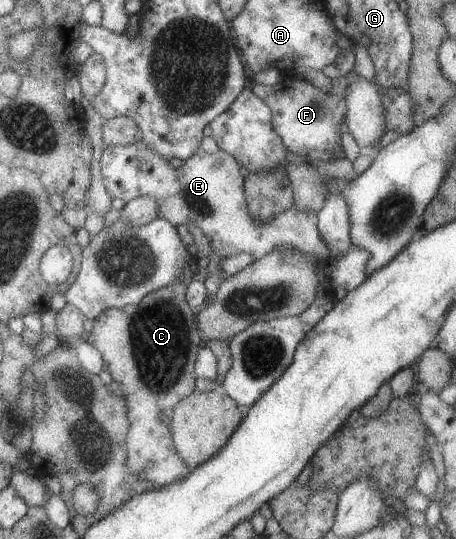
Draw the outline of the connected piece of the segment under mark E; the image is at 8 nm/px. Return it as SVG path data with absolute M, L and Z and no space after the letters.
M143 141L129 145L109 145L103 146L100 157L100 172L102 182L111 198L121 199L126 202L136 197L151 197L157 203L157 213L159 217L166 219L171 225L192 225L201 230L210 243L212 251L220 258L237 255L238 253L248 253L254 260L263 257L265 253L271 253L271 249L277 247L289 247L301 253L311 253L325 262L330 262L329 249L319 237L317 231L316 212L297 211L291 206L283 213L271 217L269 221L259 221L255 223L247 211L244 197L244 176L242 167L224 151L217 150L214 153L205 152L201 147L183 161L181 166L174 168L167 159L153 153L147 149Z

